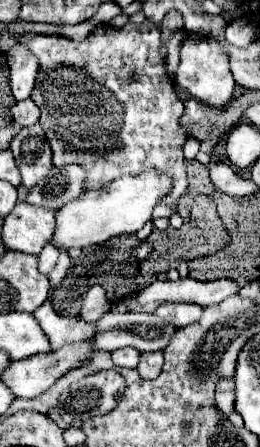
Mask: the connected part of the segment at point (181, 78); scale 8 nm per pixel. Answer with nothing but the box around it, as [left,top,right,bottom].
[176,36,236,106]

